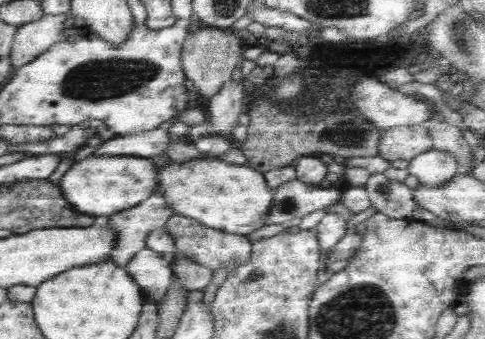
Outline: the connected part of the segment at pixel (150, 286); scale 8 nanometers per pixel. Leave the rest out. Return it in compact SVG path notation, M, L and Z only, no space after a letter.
M145 247L135 254L126 271L141 289L144 301L161 310L174 281L173 271L167 265L166 258Z

